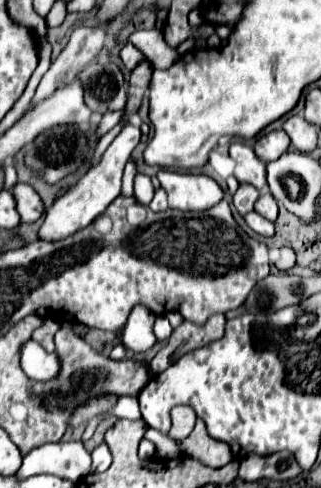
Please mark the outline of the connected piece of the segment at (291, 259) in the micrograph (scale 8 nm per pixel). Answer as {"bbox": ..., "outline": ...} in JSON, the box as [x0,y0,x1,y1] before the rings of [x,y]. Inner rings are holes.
{"bbox":[275,247,295,271],"outline":[[[283,247],[283,249],[279,251],[279,257],[277,257],[277,261],[275,261],[275,267],[277,267],[279,271],[289,271],[291,267],[295,267],[295,253],[293,253],[293,249]]]}

